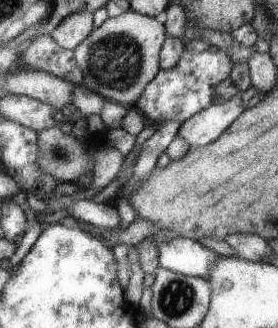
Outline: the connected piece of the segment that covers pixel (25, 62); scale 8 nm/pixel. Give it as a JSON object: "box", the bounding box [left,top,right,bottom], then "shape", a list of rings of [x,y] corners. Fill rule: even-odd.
{"box":[18,35,85,86],"shape":[[[52,35],[33,39],[27,51],[21,53],[18,69],[49,73],[74,86],[79,86],[85,77],[74,50],[63,48]]]}

